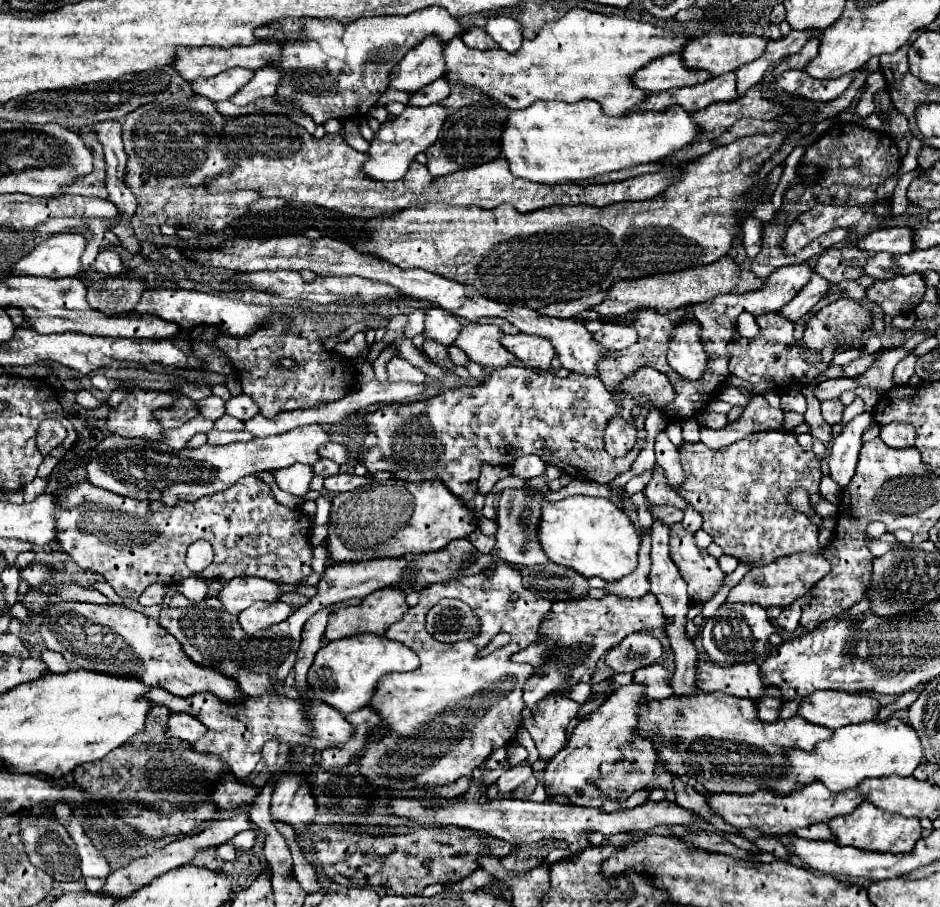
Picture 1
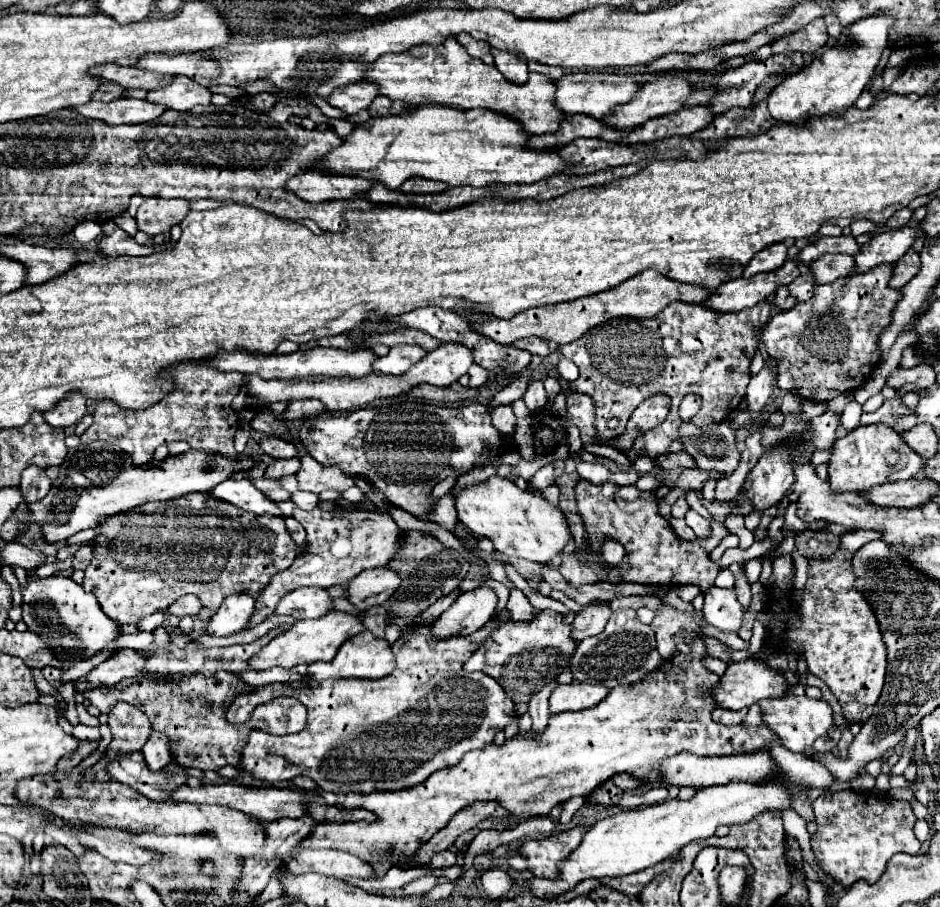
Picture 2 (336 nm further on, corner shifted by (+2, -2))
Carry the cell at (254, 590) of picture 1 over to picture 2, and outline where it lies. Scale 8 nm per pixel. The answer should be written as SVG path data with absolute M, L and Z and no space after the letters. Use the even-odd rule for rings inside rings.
M300 587L286 593L278 605L276 615L290 615L294 619L308 619L308 617L322 617L330 611L330 597L324 589L318 587Z

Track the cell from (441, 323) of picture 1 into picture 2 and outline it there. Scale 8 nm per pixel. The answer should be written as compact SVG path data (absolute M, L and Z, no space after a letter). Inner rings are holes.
M394 345L390 347L390 353L384 357L378 357L378 363L374 363L374 371L386 373L386 375L402 375L410 369L410 365L418 363L426 351L418 345Z

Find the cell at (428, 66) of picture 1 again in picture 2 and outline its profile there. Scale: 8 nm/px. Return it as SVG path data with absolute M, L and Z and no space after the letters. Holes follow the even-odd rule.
M362 81L362 83L354 83L342 89L336 89L330 95L330 105L346 111L348 115L356 115L358 111L368 109L376 97L378 97L378 85Z

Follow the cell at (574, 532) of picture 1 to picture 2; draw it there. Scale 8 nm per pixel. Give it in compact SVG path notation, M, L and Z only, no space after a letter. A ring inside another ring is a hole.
M500 475L488 477L478 487L458 491L456 511L460 523L464 523L470 533L488 537L494 543L496 551L510 557L550 563L564 551L564 547L572 539L568 519L560 507L550 505L550 501L546 501L542 495L518 489L512 479Z

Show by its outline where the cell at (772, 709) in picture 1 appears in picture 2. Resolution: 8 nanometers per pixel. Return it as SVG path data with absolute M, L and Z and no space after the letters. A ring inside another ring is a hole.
M716 707L712 715L714 715L714 721L718 721L718 723L730 727L730 725L738 725L738 723L742 723L744 717L746 717L746 713L748 713L748 709L730 711L730 709L724 709L724 707Z

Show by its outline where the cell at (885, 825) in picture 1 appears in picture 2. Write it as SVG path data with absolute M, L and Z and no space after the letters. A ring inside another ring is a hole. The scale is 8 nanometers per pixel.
M838 791L820 795L812 807L818 823L818 831L810 837L814 855L824 873L844 887L858 879L876 883L894 853L920 853L922 845L912 831L916 815L908 801L896 801L886 793L874 791Z

